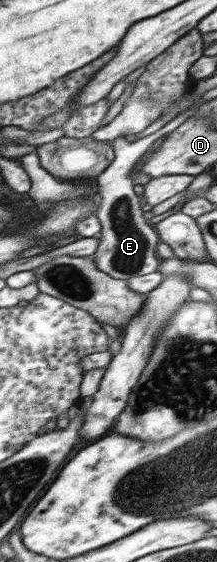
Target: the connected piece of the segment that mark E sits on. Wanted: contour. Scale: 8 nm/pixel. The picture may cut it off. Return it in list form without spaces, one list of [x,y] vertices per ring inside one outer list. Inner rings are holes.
[[[197,105],[181,111],[155,133],[136,141],[129,142],[123,136],[111,140],[113,159],[99,176],[95,177],[100,199],[98,199],[98,208],[96,208],[94,214],[100,220],[101,229],[98,233],[100,242],[97,244],[97,250],[94,252],[93,261],[102,272],[109,274],[110,277],[114,277],[116,280],[128,281],[128,278],[145,276],[155,272],[158,266],[156,245],[160,243],[159,237],[152,225],[146,223],[146,220],[142,217],[143,212],[140,209],[138,197],[134,193],[132,179],[128,177],[128,172],[130,172],[134,162],[146,152],[156,138],[177,128],[194,114],[196,107]]]

